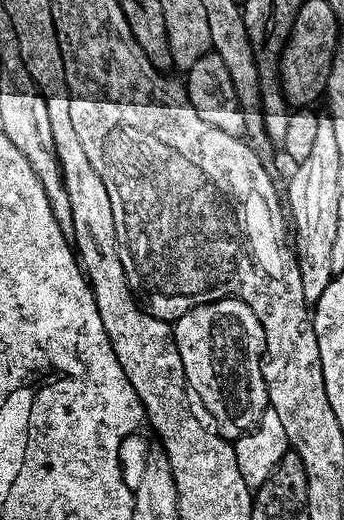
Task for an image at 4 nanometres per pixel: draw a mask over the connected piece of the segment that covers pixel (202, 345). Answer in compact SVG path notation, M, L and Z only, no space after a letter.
M230 297L202 303L174 320L173 330L187 386L211 414L214 430L232 441L246 435L269 407L263 376L265 337L253 309Z

